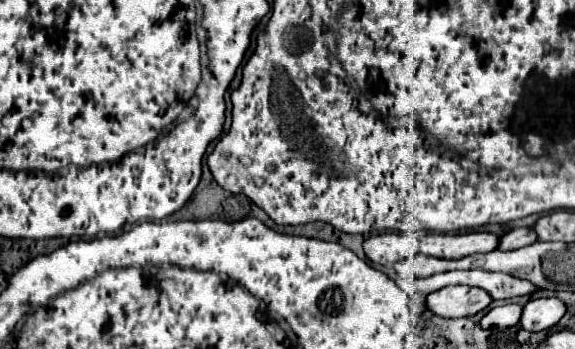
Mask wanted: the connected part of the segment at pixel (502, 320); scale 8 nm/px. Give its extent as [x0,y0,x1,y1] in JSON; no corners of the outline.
[479,305,521,329]

